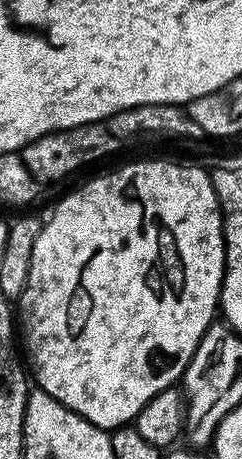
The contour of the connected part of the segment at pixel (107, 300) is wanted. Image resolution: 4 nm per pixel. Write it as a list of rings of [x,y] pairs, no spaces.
[[[142,159],[139,163],[126,163],[107,175],[90,179],[79,191],[66,195],[54,207],[54,212],[43,222],[40,237],[32,248],[32,269],[28,269],[28,281],[24,293],[16,300],[16,311],[20,316],[20,335],[26,338],[26,351],[34,366],[32,379],[43,391],[60,405],[75,411],[81,419],[101,427],[109,433],[125,427],[164,389],[175,386],[186,372],[204,333],[215,322],[222,294],[222,274],[226,268],[226,242],[222,232],[222,210],[214,192],[214,181],[209,170],[185,167],[182,163],[169,163],[166,159]]]

